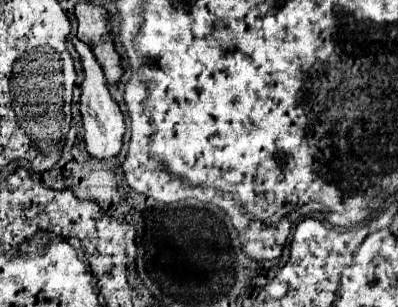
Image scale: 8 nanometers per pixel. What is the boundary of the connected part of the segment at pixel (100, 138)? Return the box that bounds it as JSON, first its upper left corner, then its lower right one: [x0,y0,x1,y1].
[70,37,124,159]

